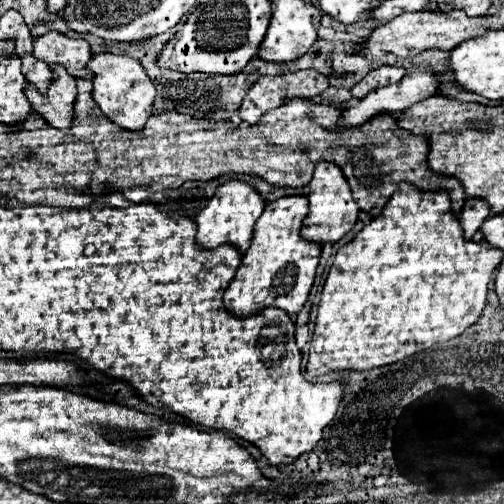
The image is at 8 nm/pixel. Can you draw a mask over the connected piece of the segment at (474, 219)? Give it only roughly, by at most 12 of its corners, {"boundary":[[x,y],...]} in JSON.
{"boundary":[[466,199],[460,225],[464,237],[480,229],[490,209],[484,199]]}

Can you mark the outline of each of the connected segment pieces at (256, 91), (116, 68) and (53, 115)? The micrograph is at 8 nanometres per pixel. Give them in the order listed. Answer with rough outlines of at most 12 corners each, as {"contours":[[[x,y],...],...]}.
{"contours":[[[312,69],[260,77],[238,117],[256,125],[292,97],[312,99],[328,77]],[[92,57],[92,97],[122,129],[144,129],[156,97],[140,61]],[[52,67],[48,95],[26,87],[34,111],[50,127],[68,129],[74,119],[76,79]]]}

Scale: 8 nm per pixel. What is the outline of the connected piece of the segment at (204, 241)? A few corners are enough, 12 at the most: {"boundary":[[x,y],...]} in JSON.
{"boundary":[[226,181],[196,217],[198,249],[250,247],[264,211],[242,181]]}

